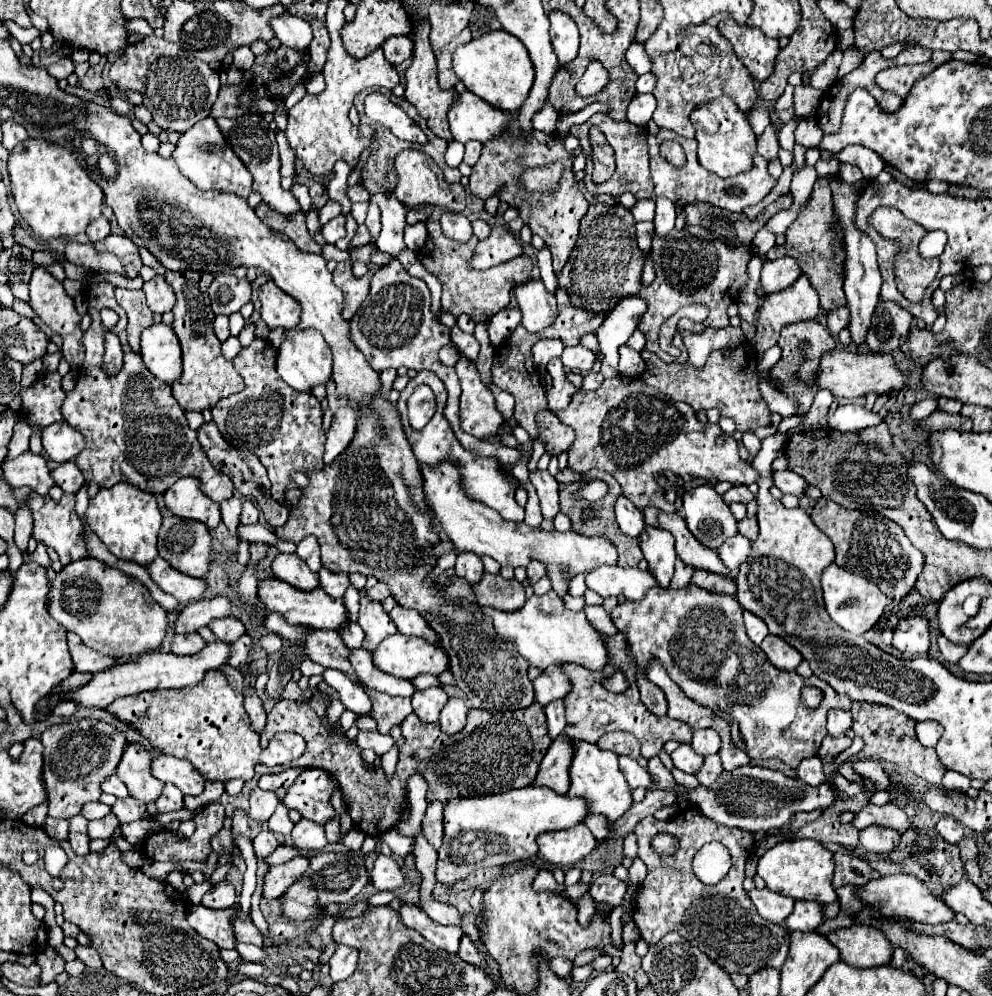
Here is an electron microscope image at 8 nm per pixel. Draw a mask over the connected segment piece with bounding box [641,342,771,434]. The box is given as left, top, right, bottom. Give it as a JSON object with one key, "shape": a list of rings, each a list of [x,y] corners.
{"shape":[[[749,342],[713,352],[701,370],[695,370],[689,362],[665,364],[663,360],[657,360],[657,356],[645,350],[641,352],[641,356],[647,364],[647,370],[643,372],[641,380],[657,388],[661,394],[669,396],[671,400],[687,402],[695,412],[701,408],[703,410],[717,408],[721,416],[733,418],[741,434],[755,432],[757,428],[771,424],[771,418],[769,418],[771,412],[765,400],[759,396],[759,388],[757,388],[763,374],[757,370],[757,354],[753,352],[753,346]]]}

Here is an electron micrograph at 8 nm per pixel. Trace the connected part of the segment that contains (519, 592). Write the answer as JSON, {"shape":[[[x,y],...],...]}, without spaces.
{"shape":[[[485,572],[477,584],[471,584],[471,588],[477,598],[477,604],[483,604],[483,606],[513,610],[525,604],[525,590],[521,582],[517,582],[517,578],[505,580],[499,574]]]}

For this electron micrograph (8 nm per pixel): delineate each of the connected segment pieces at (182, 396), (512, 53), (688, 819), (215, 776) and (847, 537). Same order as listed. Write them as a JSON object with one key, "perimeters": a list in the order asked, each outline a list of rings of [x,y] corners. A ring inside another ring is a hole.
{"perimeters":[[[[185,270],[185,272],[167,272],[165,280],[177,294],[177,304],[173,306],[175,320],[171,324],[173,332],[177,334],[183,350],[183,376],[173,384],[173,396],[185,410],[197,410],[213,408],[221,398],[227,398],[231,394],[241,392],[243,380],[239,372],[233,368],[233,362],[225,360],[221,356],[221,342],[213,334],[213,310],[209,300],[209,286],[213,282],[211,272],[197,272],[197,270]]],[[[505,30],[483,34],[481,38],[475,38],[469,44],[457,48],[453,70],[469,92],[507,112],[521,108],[533,84],[533,64],[529,60],[529,54],[525,52],[525,46],[515,36],[509,36]]],[[[685,808],[679,814],[675,814],[673,818],[661,822],[655,816],[647,816],[643,818],[637,826],[635,826],[635,834],[639,840],[639,858],[647,864],[647,878],[645,882],[639,886],[639,896],[635,902],[635,910],[633,910],[633,920],[641,932],[641,938],[645,938],[649,944],[655,944],[657,940],[661,940],[661,936],[665,936],[669,930],[679,932],[681,936],[685,936],[687,940],[693,938],[693,942],[717,964],[721,964],[729,974],[741,972],[741,974],[755,974],[761,968],[781,968],[789,950],[789,936],[791,932],[783,926],[771,924],[767,920],[763,920],[757,910],[753,908],[747,892],[743,890],[743,880],[745,880],[745,862],[749,858],[749,854],[755,848],[755,836],[751,832],[741,832],[737,828],[725,828],[719,824],[713,824],[713,820],[709,820],[707,816],[703,816],[697,808]],[[659,832],[669,832],[679,840],[679,848],[675,854],[669,856],[661,856],[651,848],[651,840],[653,836],[657,836]],[[709,842],[721,842],[727,846],[733,866],[729,870],[729,874],[715,886],[705,886],[701,880],[697,880],[697,876],[691,870],[691,862],[693,862],[693,852],[697,852],[703,844]]],[[[219,670],[207,672],[197,686],[125,696],[111,704],[111,712],[139,730],[163,754],[189,760],[207,780],[225,782],[225,776],[237,776],[247,782],[255,774],[253,766],[261,754],[259,736],[249,724],[243,694],[233,692]]],[[[829,498],[817,500],[811,520],[835,544],[835,562],[873,582],[887,598],[901,600],[915,588],[915,582],[925,566],[925,556],[909,542],[903,528],[893,520],[877,512],[847,510]]]]}

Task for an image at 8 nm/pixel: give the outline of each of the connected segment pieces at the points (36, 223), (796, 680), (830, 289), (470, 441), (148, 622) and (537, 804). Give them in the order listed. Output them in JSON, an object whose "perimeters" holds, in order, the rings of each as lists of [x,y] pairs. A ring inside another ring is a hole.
{"perimeters":[[[[37,138],[17,144],[17,148],[9,154],[7,170],[13,200],[21,218],[27,222],[27,226],[31,226],[33,234],[43,240],[83,234],[93,220],[103,216],[101,208],[105,196],[99,184],[87,176],[69,150],[57,148],[57,144]]],[[[687,584],[685,588],[651,588],[643,600],[637,602],[623,602],[611,612],[611,620],[617,626],[619,632],[627,634],[627,640],[631,644],[633,656],[637,660],[639,672],[645,676],[647,666],[651,660],[659,660],[661,666],[667,670],[671,680],[679,684],[683,692],[689,694],[689,698],[697,700],[705,708],[723,708],[731,712],[731,718],[739,722],[739,730],[745,736],[745,752],[753,762],[767,760],[767,758],[779,758],[789,768],[797,768],[797,764],[803,758],[817,756],[823,738],[827,736],[825,724],[827,724],[827,712],[833,708],[849,710],[852,701],[848,696],[843,699],[825,680],[819,676],[803,678],[795,670],[793,672],[781,672],[769,664],[767,656],[757,648],[743,626],[743,608],[737,602],[735,596],[721,596],[713,592],[705,592],[703,588],[697,588],[695,584]],[[803,686],[817,686],[823,693],[821,706],[817,710],[805,708],[801,702],[801,688]]],[[[822,177],[817,180],[813,187],[813,198],[809,206],[799,214],[799,218],[789,226],[787,234],[791,244],[775,246],[767,258],[775,260],[781,256],[793,256],[801,268],[801,272],[811,280],[813,288],[817,290],[821,298],[821,308],[825,312],[831,312],[839,306],[845,306],[845,296],[843,296],[843,280],[841,280],[841,270],[845,262],[845,246],[839,240],[839,234],[833,230],[833,196],[829,192],[829,180]],[[805,242],[805,244],[801,244]]],[[[391,260],[389,266],[375,272],[365,304],[361,304],[361,308],[357,310],[357,316],[351,318],[351,332],[353,332],[353,342],[357,344],[357,348],[365,354],[365,358],[377,372],[381,372],[385,368],[405,366],[405,368],[413,368],[417,372],[431,370],[443,380],[447,392],[451,394],[451,402],[447,404],[445,416],[447,416],[451,428],[455,428],[457,440],[461,440],[461,444],[465,448],[477,450],[483,456],[497,456],[503,460],[503,466],[509,466],[509,468],[513,468],[523,458],[523,452],[517,448],[507,448],[507,452],[505,452],[505,448],[499,444],[489,444],[487,440],[477,440],[477,438],[461,432],[459,420],[457,420],[457,394],[461,392],[459,380],[457,380],[455,370],[447,368],[439,360],[439,350],[451,342],[449,328],[439,324],[435,314],[431,312],[431,292],[427,288],[427,284],[419,278],[409,276],[399,260]]],[[[95,558],[71,562],[57,572],[51,588],[49,614],[57,618],[65,630],[81,636],[89,648],[105,656],[127,660],[159,650],[169,628],[167,610],[151,598],[149,590],[137,578]]],[[[527,786],[493,796],[475,796],[445,804],[445,838],[439,848],[435,878],[443,884],[455,884],[473,874],[479,866],[511,866],[537,858],[535,838],[543,832],[565,830],[585,822],[591,806],[583,796],[571,798],[551,788]]]]}

